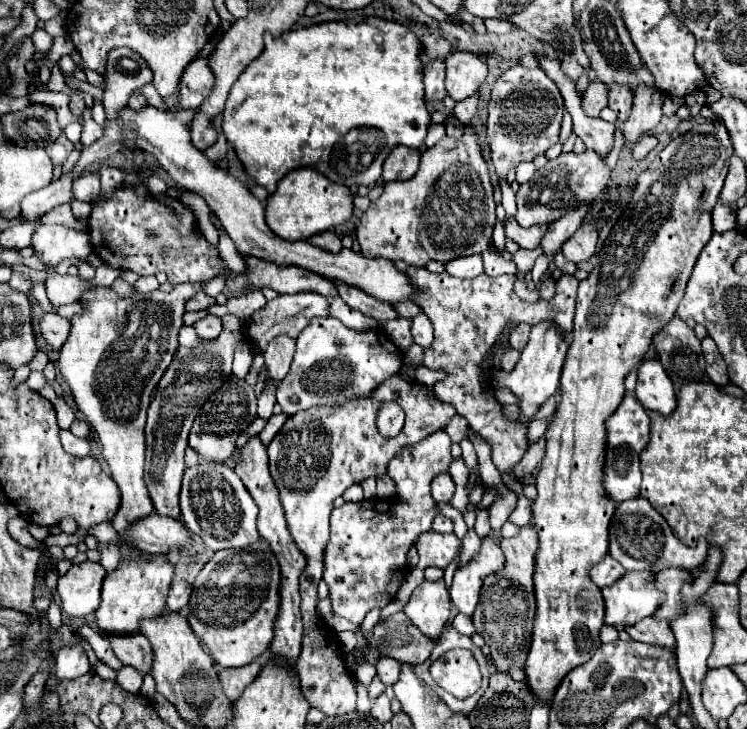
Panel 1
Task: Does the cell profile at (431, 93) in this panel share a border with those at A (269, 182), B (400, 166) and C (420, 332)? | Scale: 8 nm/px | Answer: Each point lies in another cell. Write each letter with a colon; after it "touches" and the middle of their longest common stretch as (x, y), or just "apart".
A: touches (423, 82)
B: apart
C: apart

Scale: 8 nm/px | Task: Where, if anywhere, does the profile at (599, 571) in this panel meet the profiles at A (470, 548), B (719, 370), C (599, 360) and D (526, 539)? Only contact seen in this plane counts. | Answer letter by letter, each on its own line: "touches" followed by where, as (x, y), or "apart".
A: apart
B: apart
C: touches (590, 570)
D: apart

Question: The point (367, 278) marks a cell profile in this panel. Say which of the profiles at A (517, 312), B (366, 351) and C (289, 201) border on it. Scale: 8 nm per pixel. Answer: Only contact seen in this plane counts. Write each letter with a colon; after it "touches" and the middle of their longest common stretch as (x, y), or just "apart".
A: touches (412, 280)
B: apart
C: touches (276, 233)

